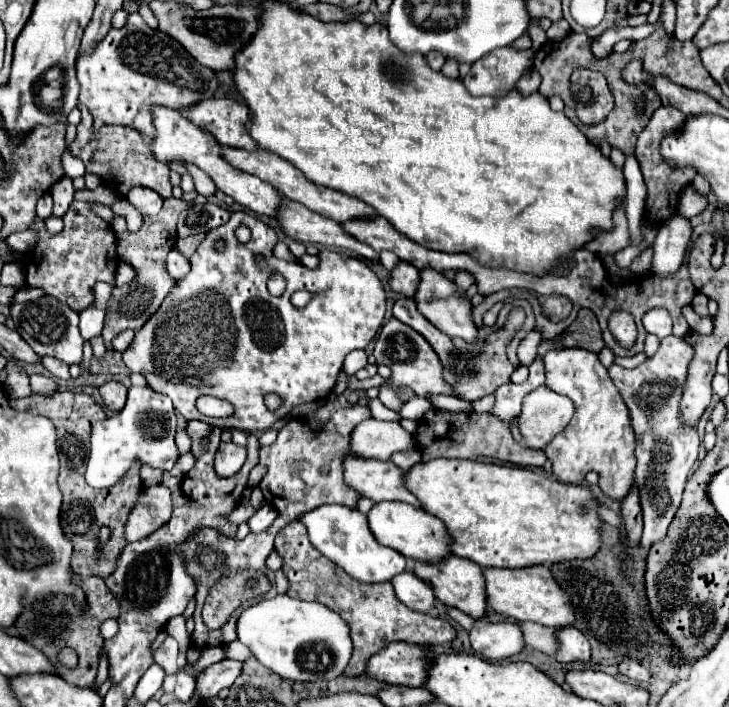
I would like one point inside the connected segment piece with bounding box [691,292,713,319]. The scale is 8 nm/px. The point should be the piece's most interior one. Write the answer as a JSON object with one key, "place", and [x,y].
{"place":[699,303]}

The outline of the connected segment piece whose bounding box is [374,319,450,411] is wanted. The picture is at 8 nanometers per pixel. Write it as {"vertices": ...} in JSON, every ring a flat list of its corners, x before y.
{"vertices":[[390,319,388,323,382,325,376,345,374,345,374,357,378,365,388,365,392,369,392,377,388,379,388,385,380,389,380,401,392,409,398,411,402,407,402,401,398,401,398,393,394,393,392,387,410,387,418,397,426,397,426,395,436,395,436,393,444,393,450,395,450,385,446,385,442,381,442,363,438,361,438,355,430,349,430,345,426,345,426,339,416,333,412,327,404,325,398,319]]}

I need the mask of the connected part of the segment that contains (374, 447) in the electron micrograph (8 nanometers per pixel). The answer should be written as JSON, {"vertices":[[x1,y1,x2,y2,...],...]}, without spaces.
{"vertices":[[362,421,354,427,350,443,364,459,390,459,396,451,414,449,412,435,398,421]]}

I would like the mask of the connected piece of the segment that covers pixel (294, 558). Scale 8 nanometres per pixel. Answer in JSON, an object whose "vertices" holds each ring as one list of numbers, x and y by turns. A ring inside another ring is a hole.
{"vertices":[[294,521,280,531,276,535,274,547,282,555,282,571,290,579,288,595,302,601,318,601,348,621,354,643,354,655,350,659,350,665,346,667,346,675,364,675,368,659,392,641,442,645,452,643,456,639,456,629,448,621,432,617,428,613,412,611,406,605,402,605,394,597,394,589,390,583,360,583,346,575,344,569,338,569,328,557,324,557,314,545,310,545,306,527,300,521]]}

